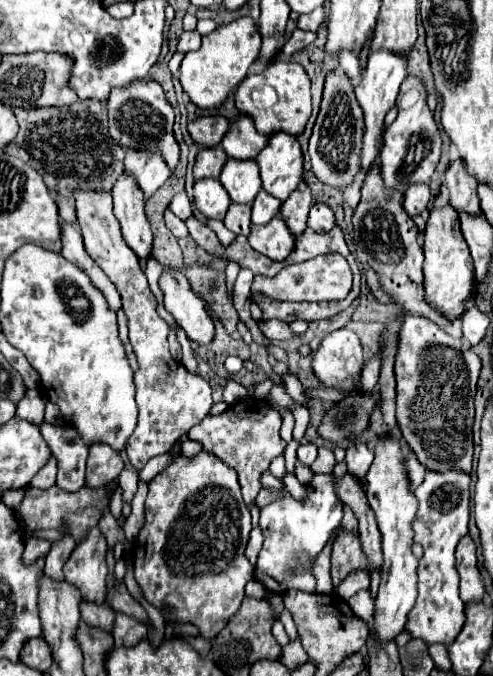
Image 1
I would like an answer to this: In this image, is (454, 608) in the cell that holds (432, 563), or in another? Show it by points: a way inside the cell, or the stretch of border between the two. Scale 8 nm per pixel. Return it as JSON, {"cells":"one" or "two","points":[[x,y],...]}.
{"cells":"one","points":[[442,557]]}

